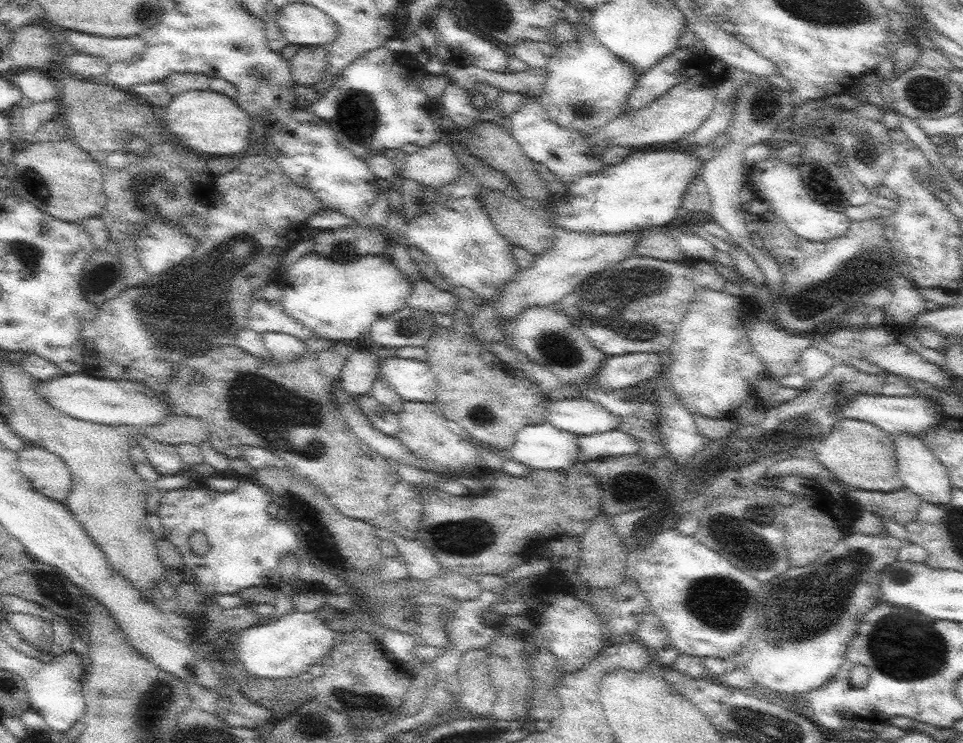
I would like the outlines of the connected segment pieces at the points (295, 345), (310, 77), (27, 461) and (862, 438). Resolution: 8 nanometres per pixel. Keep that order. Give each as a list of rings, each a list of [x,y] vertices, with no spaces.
[[[263,332],[261,334],[265,350],[277,364],[293,364],[305,354],[303,340],[283,334],[283,332]]]
[[[299,48],[295,56],[289,60],[291,74],[295,84],[299,86],[315,86],[317,80],[323,78],[325,68],[329,66],[329,48]]]
[[[25,444],[21,450],[17,450],[17,458],[23,476],[31,482],[33,490],[41,492],[41,496],[47,496],[53,502],[65,504],[73,478],[67,464],[59,456],[47,448]]]
[[[839,420],[833,424],[833,430],[823,438],[823,444],[817,450],[817,460],[827,472],[831,472],[839,482],[855,490],[869,492],[895,492],[905,488],[903,480],[897,476],[897,456],[895,456],[895,438],[887,436],[873,424],[861,420]]]

